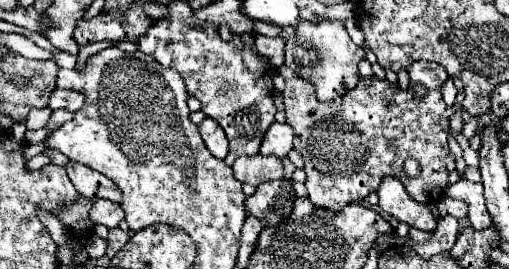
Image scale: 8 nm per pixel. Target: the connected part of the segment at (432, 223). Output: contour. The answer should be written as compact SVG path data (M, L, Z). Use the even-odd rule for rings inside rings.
M385 176L379 184L379 206L385 214L397 218L399 222L407 222L409 226L415 226L419 230L435 230L437 220L429 212L427 204L413 202L411 196L407 196L405 186L401 180L393 176Z

